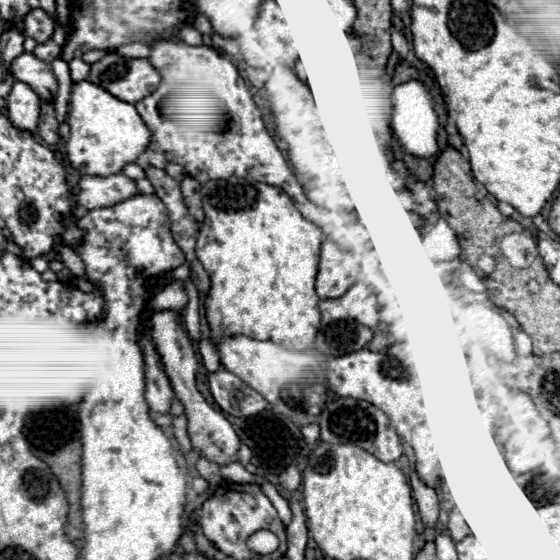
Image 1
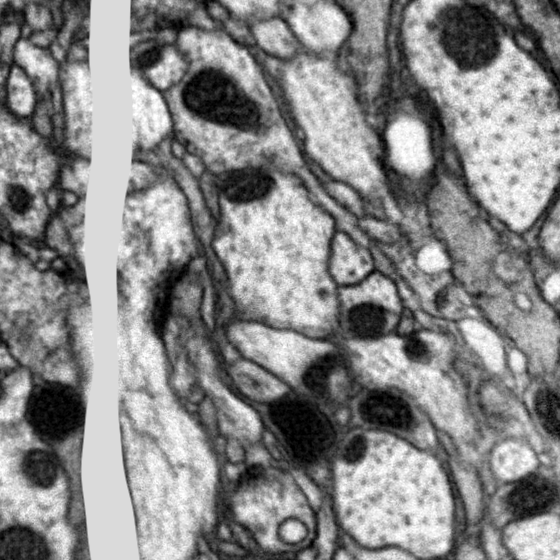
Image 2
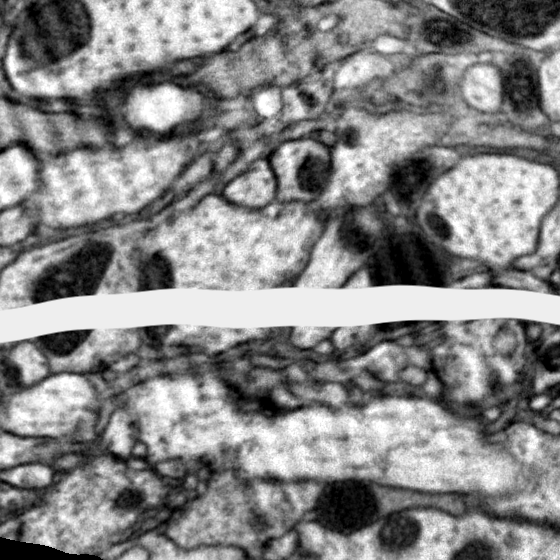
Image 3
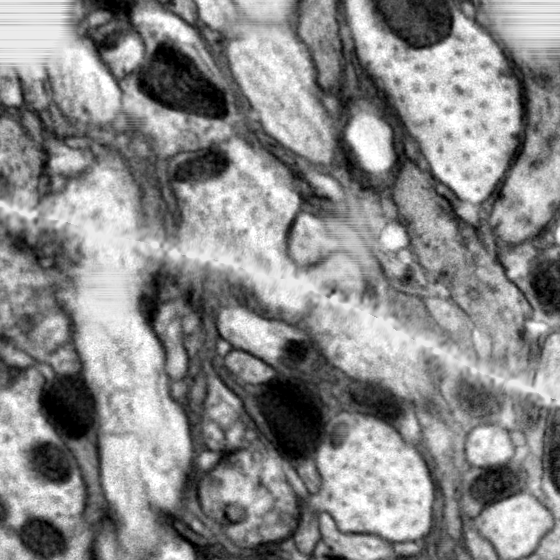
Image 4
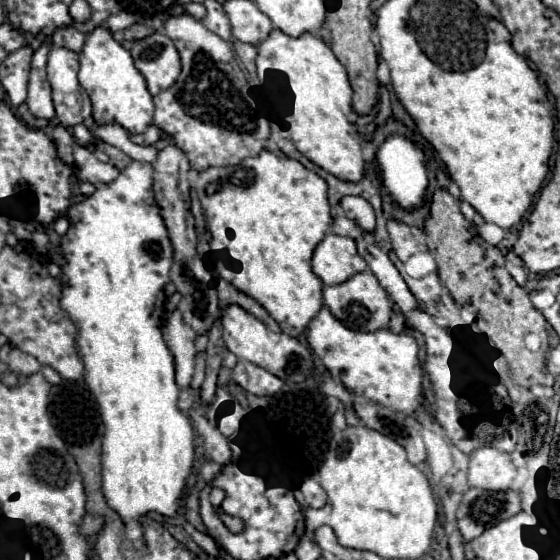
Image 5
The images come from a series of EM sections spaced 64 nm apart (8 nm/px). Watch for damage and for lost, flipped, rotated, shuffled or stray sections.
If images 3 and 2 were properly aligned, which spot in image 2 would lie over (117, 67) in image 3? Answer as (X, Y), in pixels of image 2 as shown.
(442, 104)

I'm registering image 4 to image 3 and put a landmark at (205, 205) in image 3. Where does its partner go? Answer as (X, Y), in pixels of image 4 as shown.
(288, 196)

